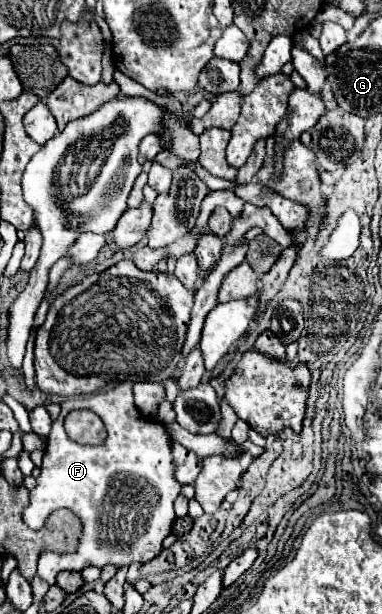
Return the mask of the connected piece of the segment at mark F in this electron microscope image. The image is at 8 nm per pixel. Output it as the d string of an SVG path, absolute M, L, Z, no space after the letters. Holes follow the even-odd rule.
M120 382L118 386L110 390L100 390L96 394L78 396L64 400L60 416L52 422L52 430L48 434L48 446L44 450L44 462L42 462L42 474L36 478L36 488L30 492L30 506L23 512L23 520L31 529L41 529L46 518L52 510L58 508L70 508L76 516L82 518L84 530L82 538L86 542L80 542L78 550L72 554L56 554L56 552L42 552L38 560L38 576L46 580L48 584L54 584L58 572L62 570L76 570L80 572L86 566L124 566L134 562L148 562L162 550L162 540L170 534L174 514L174 500L180 494L180 484L174 478L172 468L172 452L170 452L170 436L166 434L164 426L156 426L150 418L144 418L138 414L132 398L132 382ZM76 408L88 408L92 412L98 412L100 420L106 426L108 438L102 446L82 446L70 440L64 432L64 416Z

